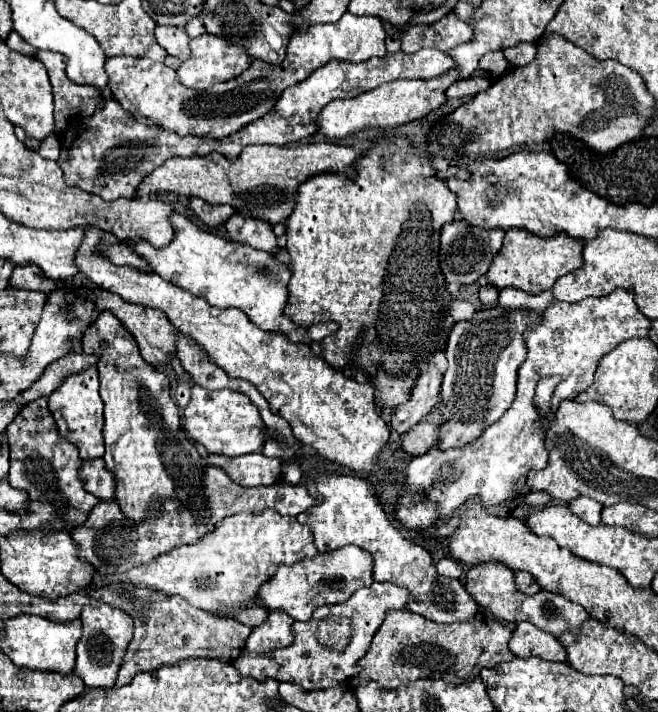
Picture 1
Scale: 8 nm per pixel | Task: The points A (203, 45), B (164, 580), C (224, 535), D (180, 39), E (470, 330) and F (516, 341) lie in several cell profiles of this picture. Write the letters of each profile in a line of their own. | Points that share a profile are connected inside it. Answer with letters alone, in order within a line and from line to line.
A
B C
D
E F

